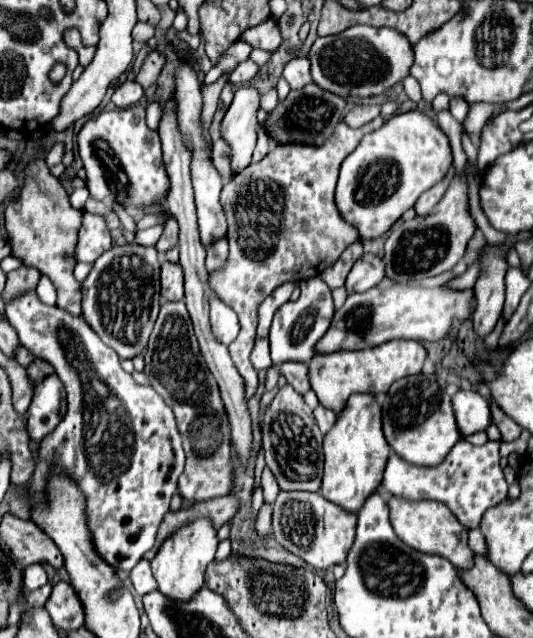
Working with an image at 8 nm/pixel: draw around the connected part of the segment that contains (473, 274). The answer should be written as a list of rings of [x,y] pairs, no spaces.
[[[474,261],[474,265],[472,265],[464,275],[448,281],[446,287],[450,287],[450,289],[456,289],[456,287],[458,287],[458,289],[472,289],[476,277],[478,277],[478,261]]]

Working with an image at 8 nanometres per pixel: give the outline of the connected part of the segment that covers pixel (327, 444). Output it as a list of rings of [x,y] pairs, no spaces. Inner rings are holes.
[[[358,393],[348,401],[344,413],[338,415],[332,431],[324,435],[324,477],[320,495],[344,511],[358,513],[364,501],[380,487],[388,453],[390,447],[382,433],[380,405],[376,397],[364,397]]]

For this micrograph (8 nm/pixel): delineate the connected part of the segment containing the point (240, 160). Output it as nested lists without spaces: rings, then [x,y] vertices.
[[[240,87],[220,127],[222,137],[232,147],[234,171],[244,169],[252,161],[258,129],[258,111],[260,111],[260,91],[256,87]]]

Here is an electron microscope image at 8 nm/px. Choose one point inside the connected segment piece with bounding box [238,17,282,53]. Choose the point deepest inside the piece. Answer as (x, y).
(267, 36)

